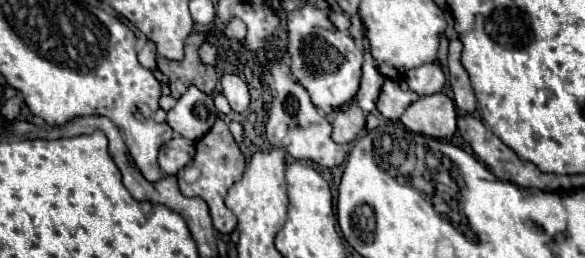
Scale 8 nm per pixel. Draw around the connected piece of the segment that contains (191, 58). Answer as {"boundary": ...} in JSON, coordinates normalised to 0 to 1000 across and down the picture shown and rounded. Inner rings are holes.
{"boundary":[[[316,159],[316,221],[313,236],[282,236],[279,221],[268,229],[275,283],[289,298],[289,345],[292,376],[306,384],[323,329],[333,329],[337,345],[350,353],[354,368],[364,360],[368,322],[371,322],[371,283],[361,252],[347,244],[340,221],[340,182],[344,174],[326,174],[333,159]]]}

